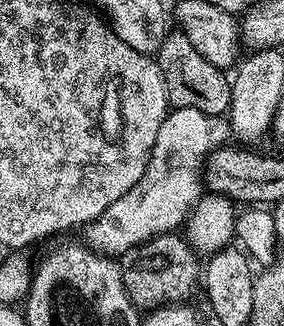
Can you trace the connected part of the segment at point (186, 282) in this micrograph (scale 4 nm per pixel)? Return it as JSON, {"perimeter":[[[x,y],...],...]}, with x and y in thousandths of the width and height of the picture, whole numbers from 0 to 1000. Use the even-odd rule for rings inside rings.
{"perimeter":[[[620,709],[574,712],[423,788],[433,877],[486,951],[574,945],[588,933],[630,933],[662,923],[680,893],[697,893],[715,847],[715,810],[648,721]],[[697,798],[697,801],[694,801]]]}

